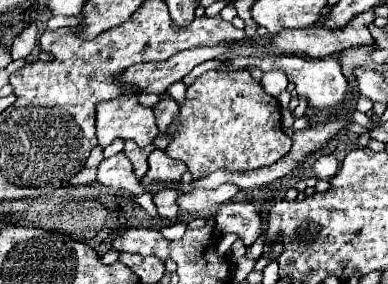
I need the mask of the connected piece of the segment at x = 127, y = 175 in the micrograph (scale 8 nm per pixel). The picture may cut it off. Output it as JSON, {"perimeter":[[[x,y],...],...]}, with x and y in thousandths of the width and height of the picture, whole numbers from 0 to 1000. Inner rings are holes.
{"perimeter":[[[307,535],[286,556],[265,556],[255,592],[250,592],[250,641],[271,648],[271,655],[296,655],[296,662],[312,662],[322,676],[332,676],[353,718],[389,761],[399,768],[410,761],[405,736],[394,725],[394,690],[374,676],[374,662],[358,648],[358,634],[348,627],[343,613],[343,585],[332,570],[332,556]]]}

